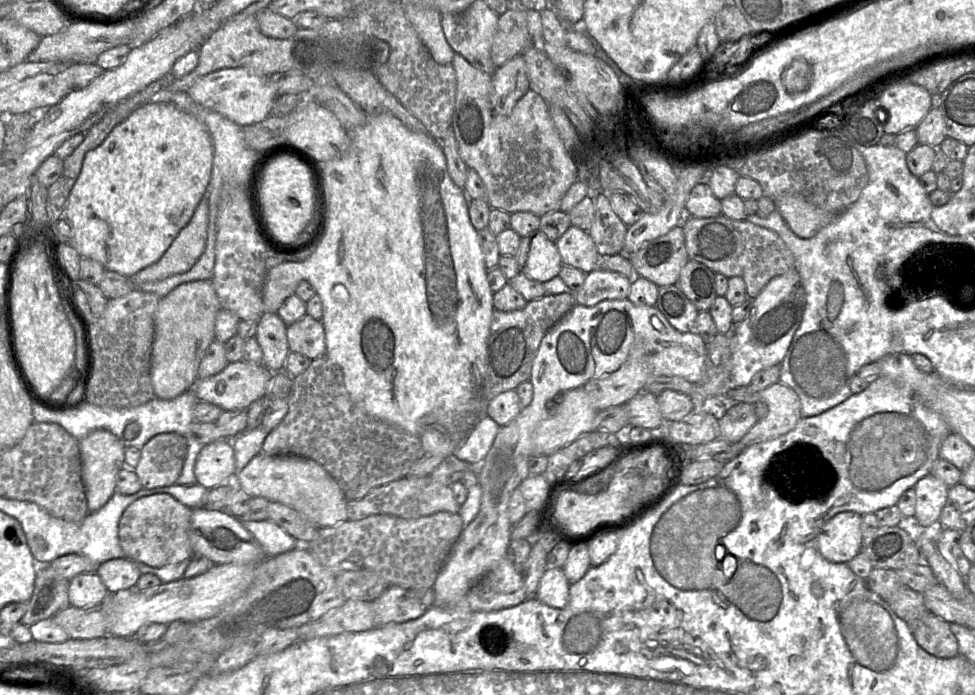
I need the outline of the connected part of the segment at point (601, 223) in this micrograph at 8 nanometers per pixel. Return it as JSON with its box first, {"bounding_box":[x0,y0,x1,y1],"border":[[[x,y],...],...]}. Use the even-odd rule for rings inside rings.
{"bounding_box":[588,194,627,256],"border":[[[595,194],[593,224],[588,231],[600,256],[623,252],[627,226],[613,211],[608,194]]]}

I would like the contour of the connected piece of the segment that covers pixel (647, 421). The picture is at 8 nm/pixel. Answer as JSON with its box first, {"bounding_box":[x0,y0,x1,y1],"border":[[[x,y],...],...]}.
{"bounding_box":[626,391,664,431],"border":[[[641,391],[626,403],[629,413],[629,426],[643,427],[651,431],[658,429],[664,422],[657,395]]]}

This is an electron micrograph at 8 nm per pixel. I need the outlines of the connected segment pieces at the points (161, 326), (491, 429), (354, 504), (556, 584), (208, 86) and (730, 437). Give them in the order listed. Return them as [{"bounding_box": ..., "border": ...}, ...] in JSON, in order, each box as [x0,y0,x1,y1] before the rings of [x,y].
[{"bounding_box":[151,279,222,400],"border":[[[211,279],[182,284],[162,297],[154,315],[151,379],[155,396],[171,400],[197,381],[200,361],[215,340],[215,319],[222,309]]]},{"bounding_box":[454,415,499,464],"border":[[[483,415],[463,443],[454,451],[454,456],[471,464],[481,462],[489,452],[499,428],[492,418]]]},{"bounding_box":[347,475,461,520],"border":[[[430,475],[424,477],[405,477],[378,486],[362,499],[348,500],[347,513],[349,520],[361,520],[369,516],[388,514],[404,519],[417,519],[437,512],[458,513],[461,505],[454,498],[450,486],[435,482]]]},{"bounding_box":[532,568,569,609],"border":[[[547,568],[532,596],[550,607],[563,609],[569,601],[569,588],[563,568]]]},{"bounding_box":[188,67,278,127],"border":[[[244,67],[224,68],[199,79],[188,91],[188,94],[201,106],[245,127],[259,123],[270,115],[278,96],[274,78],[261,76]]]},{"bounding_box":[719,402,758,443],"border":[[[738,402],[719,418],[720,437],[730,443],[740,440],[758,421],[754,404]]]}]

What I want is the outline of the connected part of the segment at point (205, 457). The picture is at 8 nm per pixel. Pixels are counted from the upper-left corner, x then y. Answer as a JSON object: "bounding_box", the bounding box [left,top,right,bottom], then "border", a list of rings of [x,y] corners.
{"bounding_box":[194,439,236,490],"border":[[[220,439],[205,444],[197,456],[194,473],[197,484],[208,490],[232,480],[236,475],[232,440]]]}

